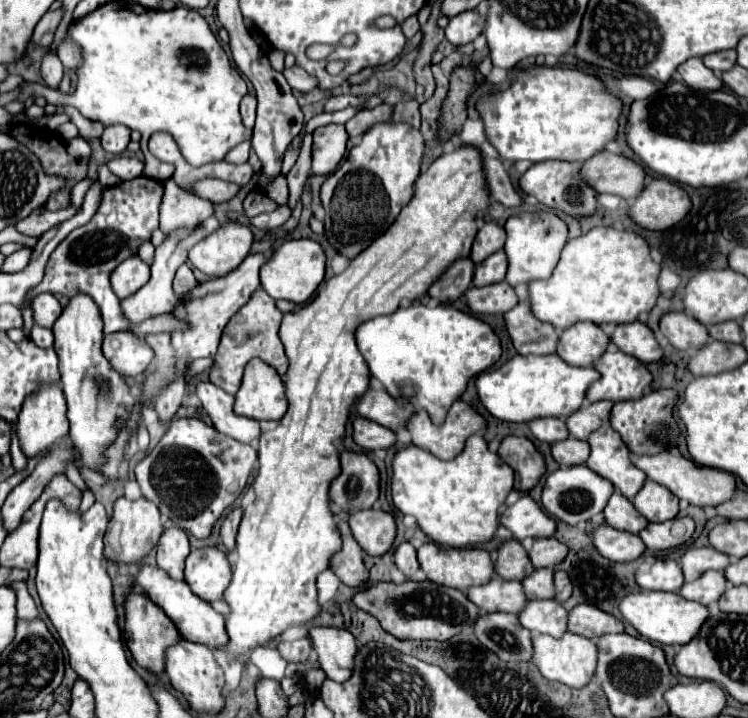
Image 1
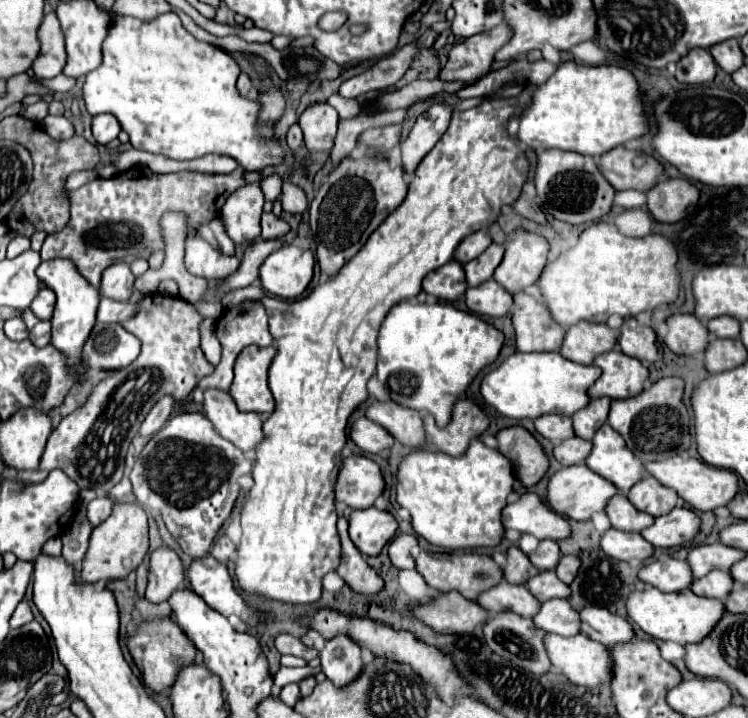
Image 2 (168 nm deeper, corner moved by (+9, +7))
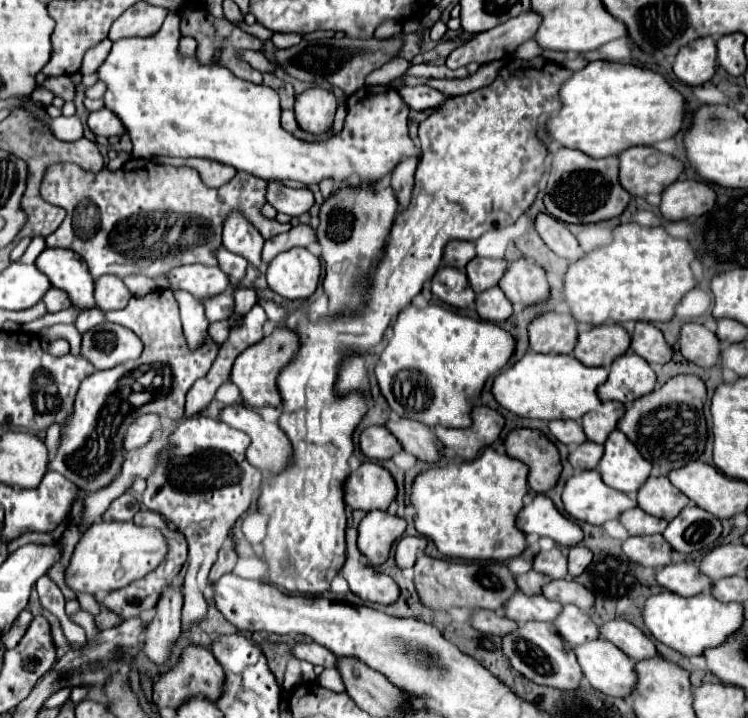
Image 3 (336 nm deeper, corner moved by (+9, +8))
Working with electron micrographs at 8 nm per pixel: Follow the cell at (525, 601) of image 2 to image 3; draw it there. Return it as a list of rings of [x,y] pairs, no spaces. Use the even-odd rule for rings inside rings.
[[[516,591],[502,607],[502,613],[516,621],[554,621],[554,617],[560,613],[560,603],[548,601],[542,595],[524,595],[522,591]]]

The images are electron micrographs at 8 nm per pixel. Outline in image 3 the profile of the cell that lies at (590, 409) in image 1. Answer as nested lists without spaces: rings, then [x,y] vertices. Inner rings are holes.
[[[606,401],[606,403],[602,403],[600,409],[586,413],[582,417],[582,429],[586,433],[586,439],[594,441],[594,443],[604,443],[608,433],[612,429],[616,429],[616,423],[624,415],[624,411],[626,411],[626,407],[622,403]]]

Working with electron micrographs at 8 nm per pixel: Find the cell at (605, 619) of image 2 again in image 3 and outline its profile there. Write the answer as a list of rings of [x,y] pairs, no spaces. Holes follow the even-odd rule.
[[[612,619],[608,623],[602,623],[598,631],[600,631],[600,637],[612,641],[620,651],[624,651],[634,661],[642,661],[658,655],[654,643],[638,627],[634,627],[624,619],[622,621]]]

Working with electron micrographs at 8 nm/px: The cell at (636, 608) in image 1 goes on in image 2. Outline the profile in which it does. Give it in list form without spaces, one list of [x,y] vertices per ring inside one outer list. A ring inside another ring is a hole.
[[[646,588],[644,592],[632,592],[632,596],[628,596],[626,608],[628,608],[630,618],[646,634],[650,634],[652,638],[658,638],[658,640],[674,640],[674,642],[680,642],[682,646],[698,644],[700,640],[704,640],[726,612],[724,602],[720,602],[716,598],[696,596],[692,590],[668,594],[658,588]]]

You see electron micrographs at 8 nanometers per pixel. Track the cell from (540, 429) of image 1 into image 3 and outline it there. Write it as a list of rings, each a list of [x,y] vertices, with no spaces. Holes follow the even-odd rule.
[[[556,419],[548,423],[550,433],[564,445],[580,445],[586,441],[586,435],[582,431],[582,427],[576,421],[564,421],[564,419]]]

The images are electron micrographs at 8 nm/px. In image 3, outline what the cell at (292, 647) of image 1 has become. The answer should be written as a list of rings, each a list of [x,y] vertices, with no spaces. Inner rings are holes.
[[[298,643],[298,645],[294,647],[292,655],[294,655],[296,659],[304,659],[304,661],[308,661],[308,663],[312,663],[312,665],[322,665],[322,667],[326,667],[326,663],[328,663],[328,667],[336,667],[336,655],[330,653],[330,651],[326,651],[326,649],[324,649],[322,645],[318,645],[318,643]]]

